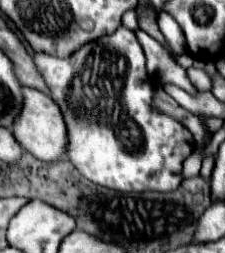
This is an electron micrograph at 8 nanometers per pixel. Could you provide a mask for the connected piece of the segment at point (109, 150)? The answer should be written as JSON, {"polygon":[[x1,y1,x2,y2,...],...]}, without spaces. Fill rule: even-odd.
{"polygon":[[122,25,116,33,84,45,68,59,58,59,40,53,34,55,34,63,50,89,50,97,56,101,64,115,68,131,66,157,88,181,122,193,178,189,178,185,182,183,182,163,194,151,196,141,184,125,174,121,174,117,156,113,152,109,152,95,156,85,152,83,154,77,146,73,144,51,134,31],[86,67,88,77,82,77,82,71]]}

